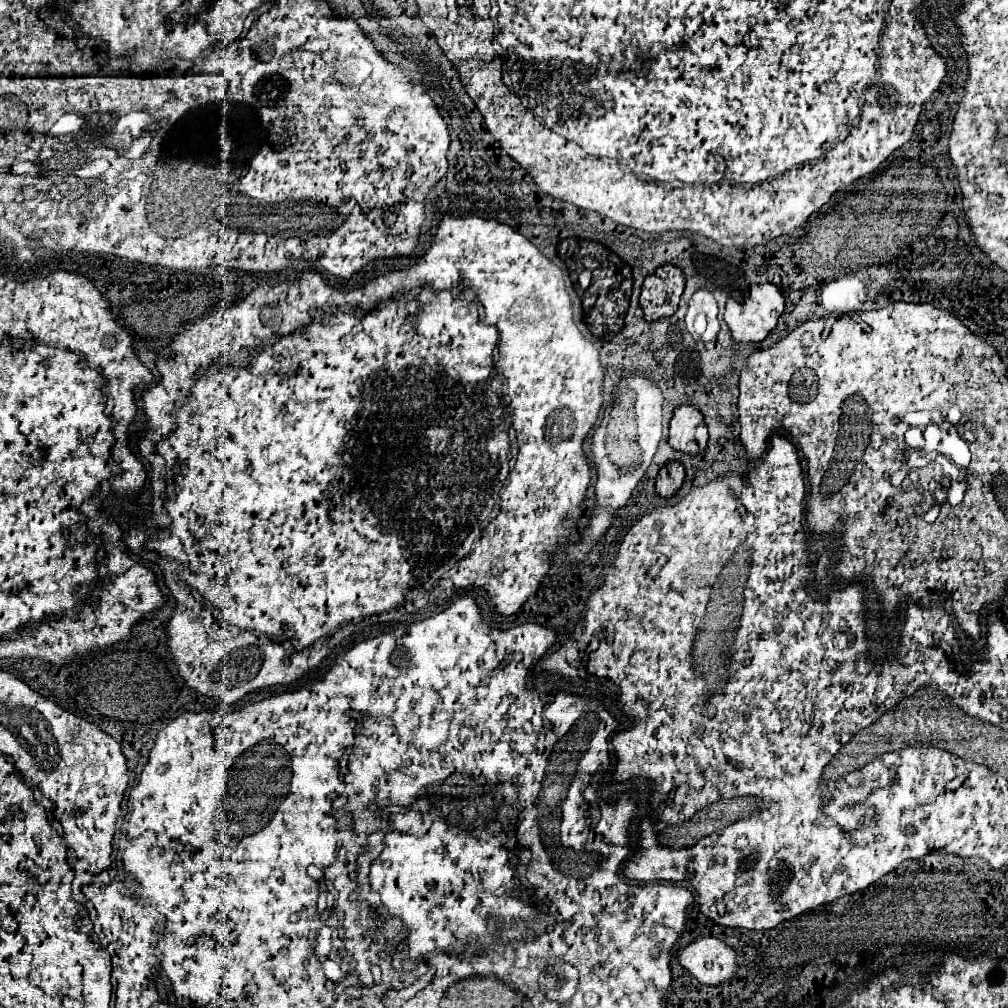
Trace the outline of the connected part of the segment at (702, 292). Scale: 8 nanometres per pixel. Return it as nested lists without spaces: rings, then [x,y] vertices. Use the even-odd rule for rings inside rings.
[[[698,289],[692,299],[690,299],[690,305],[688,305],[688,313],[686,313],[686,327],[690,331],[690,335],[698,341],[712,341],[720,329],[718,325],[718,307],[716,307],[716,299],[706,291],[706,289]],[[698,311],[704,311],[708,315],[708,327],[704,331],[704,335],[698,335],[694,331],[694,317]]]

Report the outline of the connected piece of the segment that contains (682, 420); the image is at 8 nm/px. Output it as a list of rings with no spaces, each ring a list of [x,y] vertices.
[[[684,403],[674,409],[668,443],[672,449],[684,451],[690,455],[698,455],[706,449],[708,429],[706,429],[702,413],[694,405]]]

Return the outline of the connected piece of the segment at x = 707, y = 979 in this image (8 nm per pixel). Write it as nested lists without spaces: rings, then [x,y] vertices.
[[[716,937],[694,939],[678,951],[678,963],[704,985],[720,985],[734,977],[736,953]]]

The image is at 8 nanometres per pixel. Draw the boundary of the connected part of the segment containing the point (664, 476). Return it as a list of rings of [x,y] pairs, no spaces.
[[[668,461],[658,477],[656,477],[656,491],[660,497],[672,497],[684,483],[684,467],[678,461]]]

